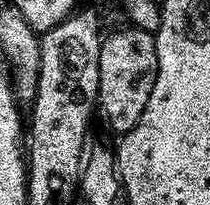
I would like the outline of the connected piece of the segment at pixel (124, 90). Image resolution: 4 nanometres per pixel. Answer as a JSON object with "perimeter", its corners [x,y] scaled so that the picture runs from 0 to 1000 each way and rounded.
{"perimeter":[[[610,122],[605,146],[557,146],[481,200],[481,273],[471,278],[471,493],[462,556],[510,590],[529,634],[552,634],[552,659],[610,654],[671,585],[671,546],[700,537],[710,468],[729,449],[729,410],[748,390],[748,215],[724,151],[671,146],[652,127]]]}

